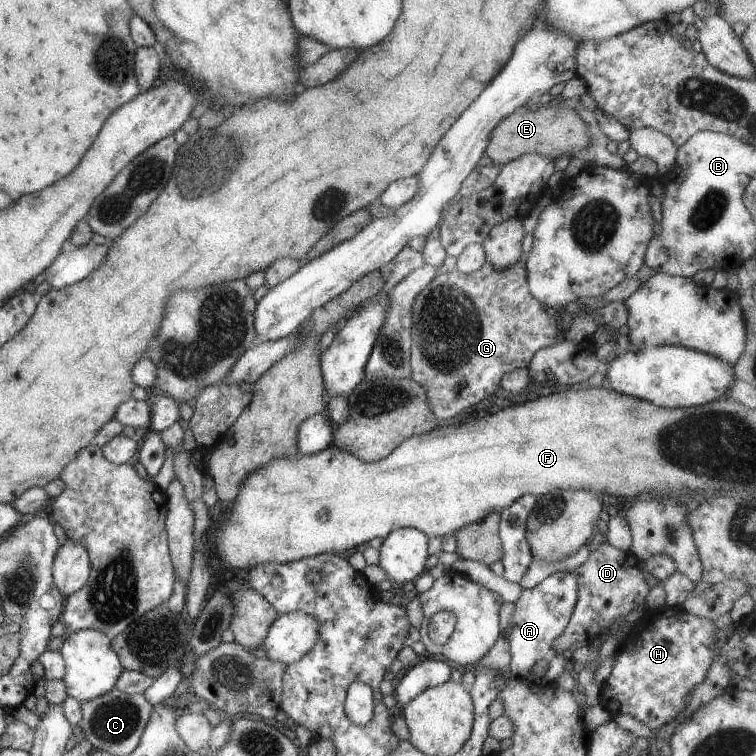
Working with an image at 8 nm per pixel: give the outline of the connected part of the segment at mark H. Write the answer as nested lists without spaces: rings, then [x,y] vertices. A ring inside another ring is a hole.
[[[663,606],[649,613],[644,612],[630,628],[624,644],[614,652],[610,674],[599,691],[599,703],[612,718],[627,714],[643,722],[651,730],[661,727],[673,713],[685,708],[689,692],[703,682],[707,668],[719,648],[719,638],[715,637],[715,629],[717,628],[713,620],[695,618],[680,607]]]

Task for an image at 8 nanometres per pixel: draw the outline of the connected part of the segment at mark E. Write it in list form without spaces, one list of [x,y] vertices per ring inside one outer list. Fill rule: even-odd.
[[[526,104],[509,112],[489,134],[489,142],[483,154],[487,156],[493,165],[504,165],[521,154],[539,154],[549,160],[555,160],[559,156],[583,157],[584,149],[591,146],[589,140],[589,126],[572,108],[561,105],[543,108]]]

